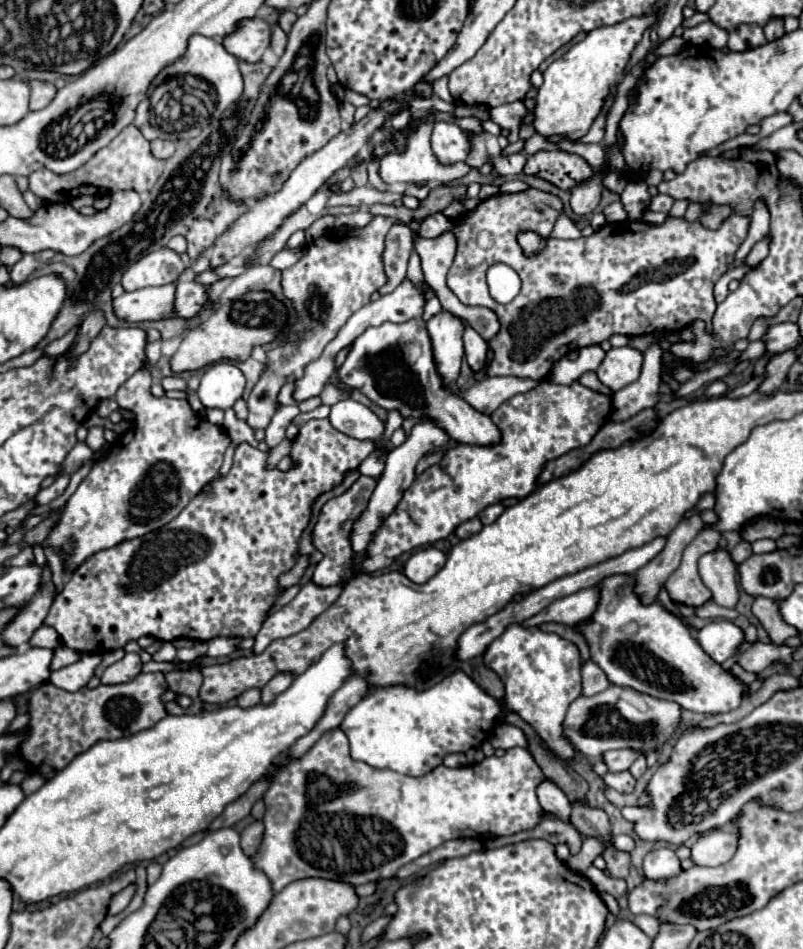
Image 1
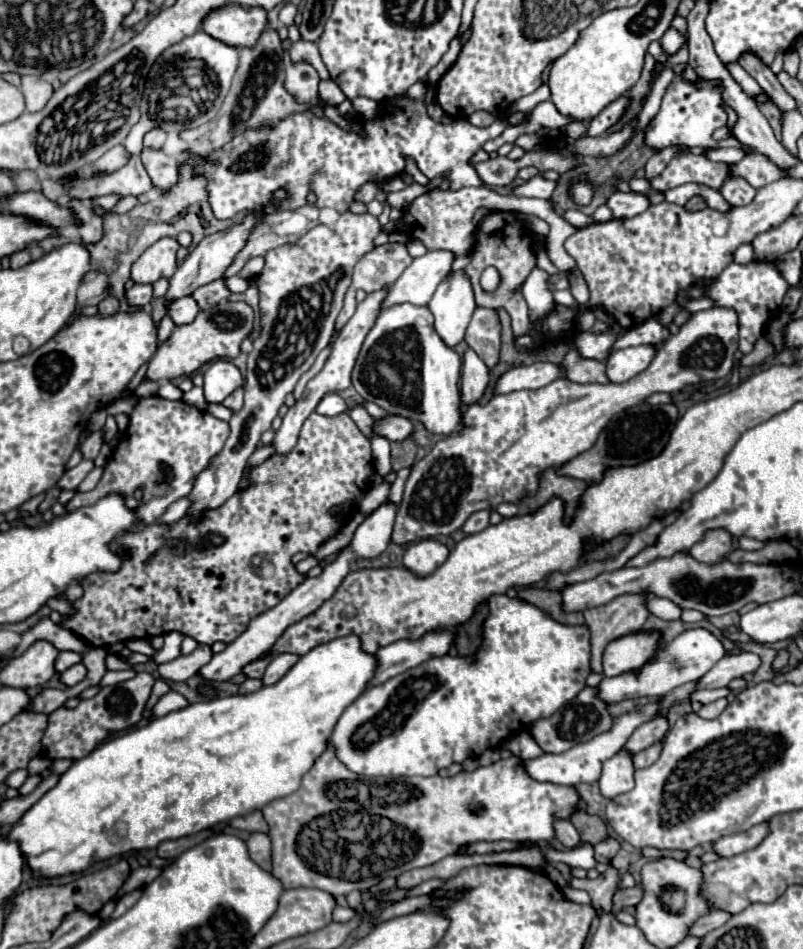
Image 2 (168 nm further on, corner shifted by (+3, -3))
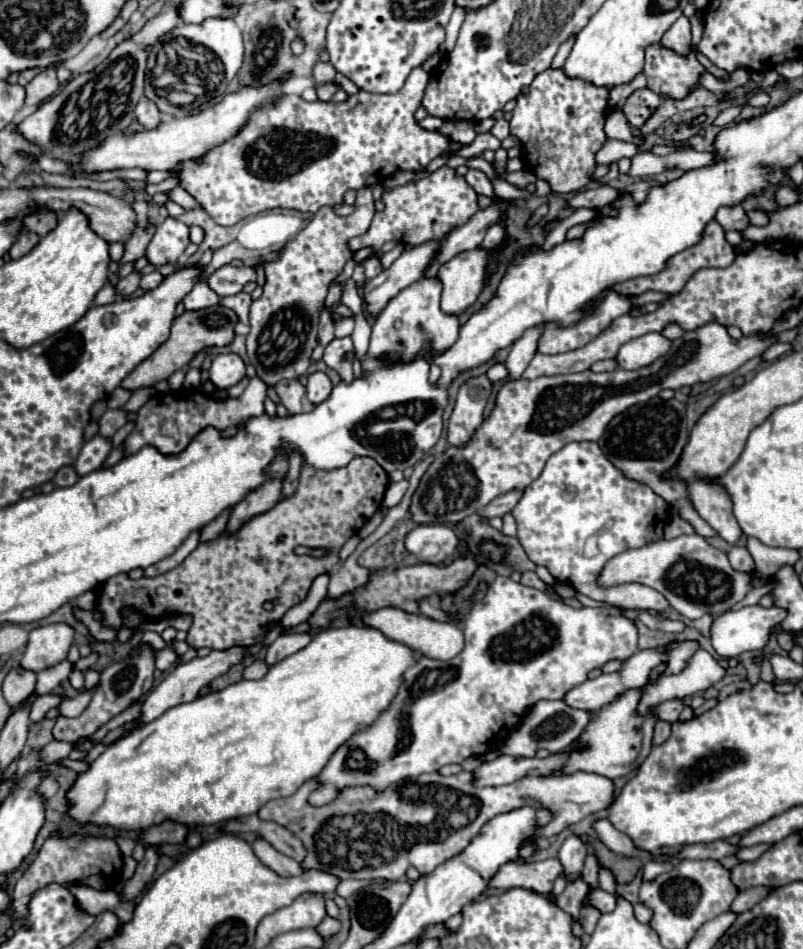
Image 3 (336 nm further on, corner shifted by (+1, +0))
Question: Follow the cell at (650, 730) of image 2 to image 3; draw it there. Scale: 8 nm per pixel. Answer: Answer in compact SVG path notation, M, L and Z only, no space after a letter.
M670 699L666 703L660 703L658 705L658 719L674 723L674 721L678 721L678 715L682 709L684 709L684 699Z

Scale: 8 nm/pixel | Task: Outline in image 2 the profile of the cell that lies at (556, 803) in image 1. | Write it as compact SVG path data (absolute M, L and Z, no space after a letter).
M558 818L556 820L556 838L566 846L566 848L574 848L578 842L580 842L580 836L578 836L578 830L572 826L570 820L564 820L564 818Z

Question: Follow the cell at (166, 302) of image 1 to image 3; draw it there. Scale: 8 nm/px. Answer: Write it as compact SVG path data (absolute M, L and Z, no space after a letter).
M198 281L194 285L194 291L190 291L184 299L184 305L188 311L198 311L198 309L206 309L212 305L218 305L220 297L216 295L216 291L210 289L210 285L206 281Z

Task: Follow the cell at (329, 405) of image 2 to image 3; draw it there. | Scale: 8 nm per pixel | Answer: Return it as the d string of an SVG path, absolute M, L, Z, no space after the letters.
M314 371L308 375L306 379L306 399L310 399L310 403L320 403L324 401L332 391L332 381L326 377L326 373L322 371Z

